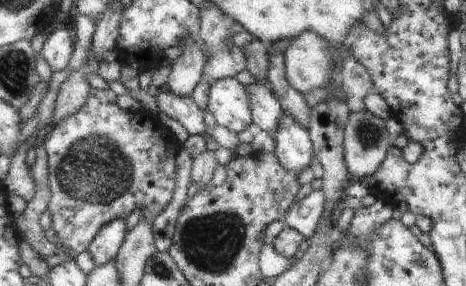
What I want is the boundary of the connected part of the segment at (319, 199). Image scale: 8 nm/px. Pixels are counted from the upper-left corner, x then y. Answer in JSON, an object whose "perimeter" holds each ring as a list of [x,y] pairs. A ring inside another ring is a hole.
{"perimeter":[[[320,188],[313,189],[299,202],[294,203],[286,214],[284,224],[287,224],[303,234],[309,240],[319,228],[325,212],[325,194]]]}

